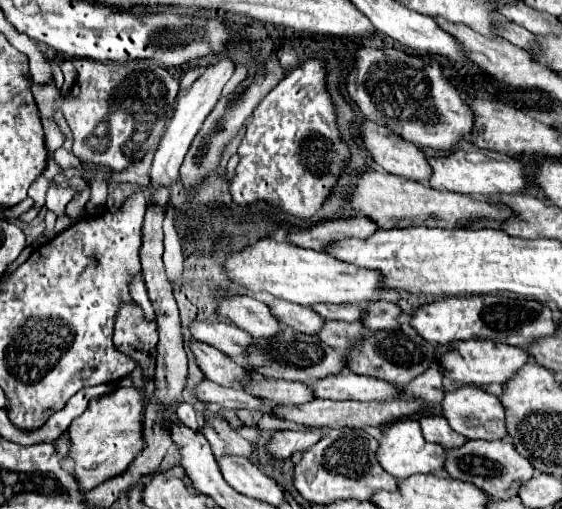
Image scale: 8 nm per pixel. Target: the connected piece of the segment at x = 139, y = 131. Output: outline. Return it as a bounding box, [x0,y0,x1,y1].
[31,59,179,173]

